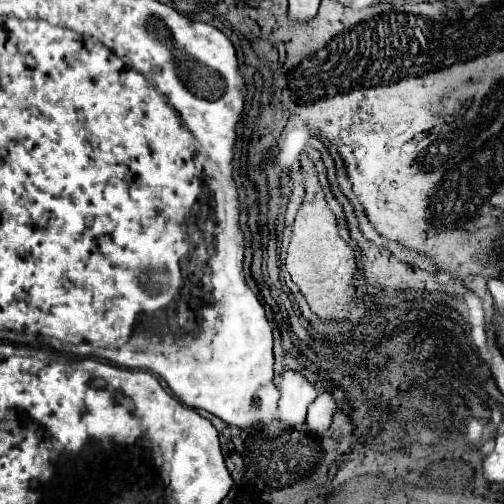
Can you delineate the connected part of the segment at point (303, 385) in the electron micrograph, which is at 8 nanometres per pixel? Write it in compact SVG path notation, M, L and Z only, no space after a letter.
M285 371L279 385L279 417L283 427L299 427L305 423L309 405L315 401L315 387L297 371Z

